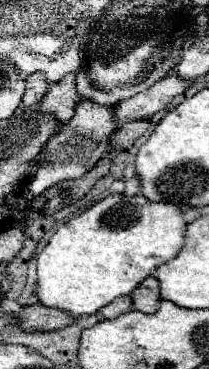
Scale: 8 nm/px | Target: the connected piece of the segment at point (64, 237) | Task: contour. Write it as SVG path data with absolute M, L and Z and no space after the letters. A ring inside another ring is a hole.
M110 195L96 205L92 205L82 215L74 217L66 225L62 225L46 249L38 255L38 287L36 295L42 305L62 309L70 315L82 317L92 315L116 297L132 293L146 277L150 277L162 263L174 259L184 247L186 233L184 211L180 205L170 203L154 203L144 195Z

